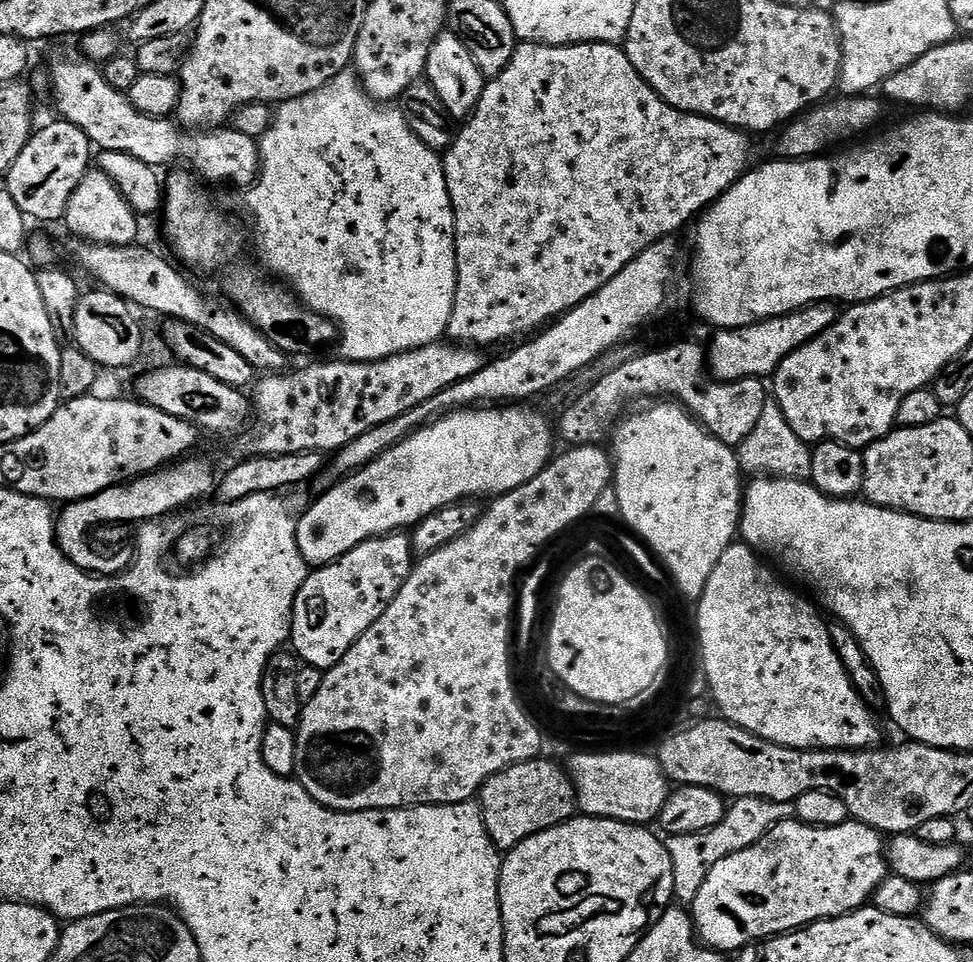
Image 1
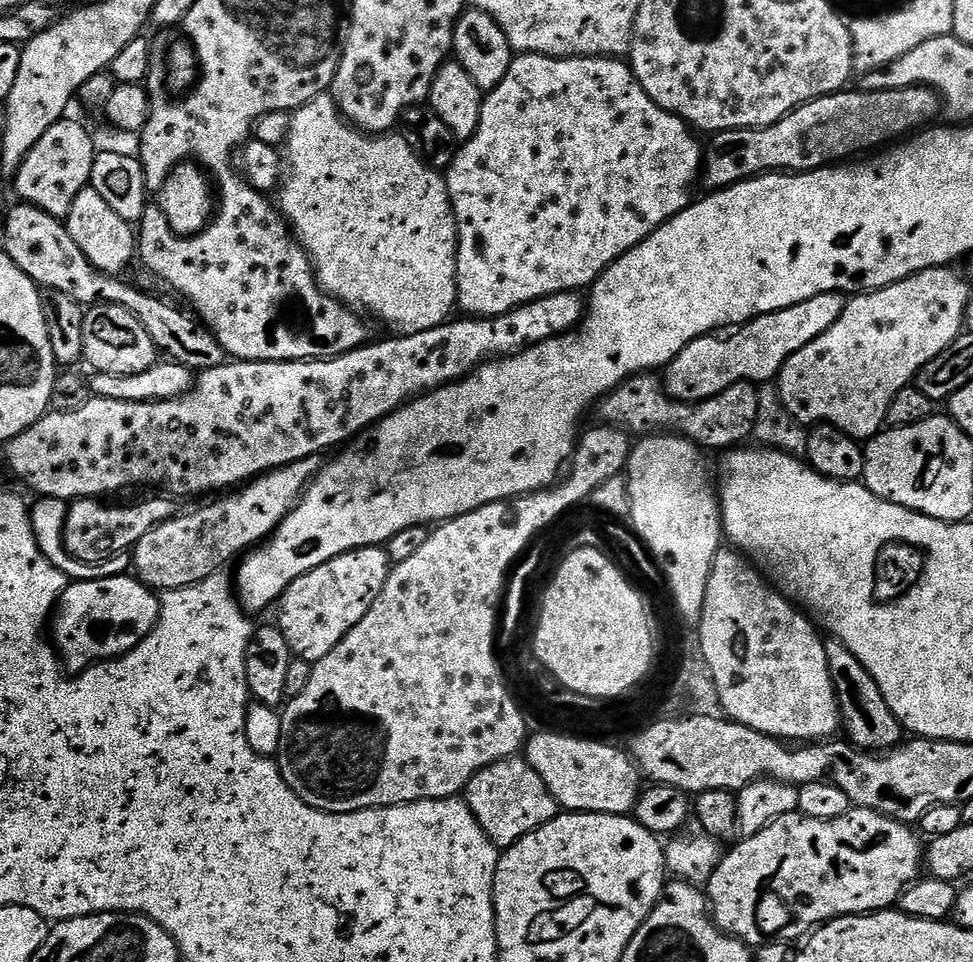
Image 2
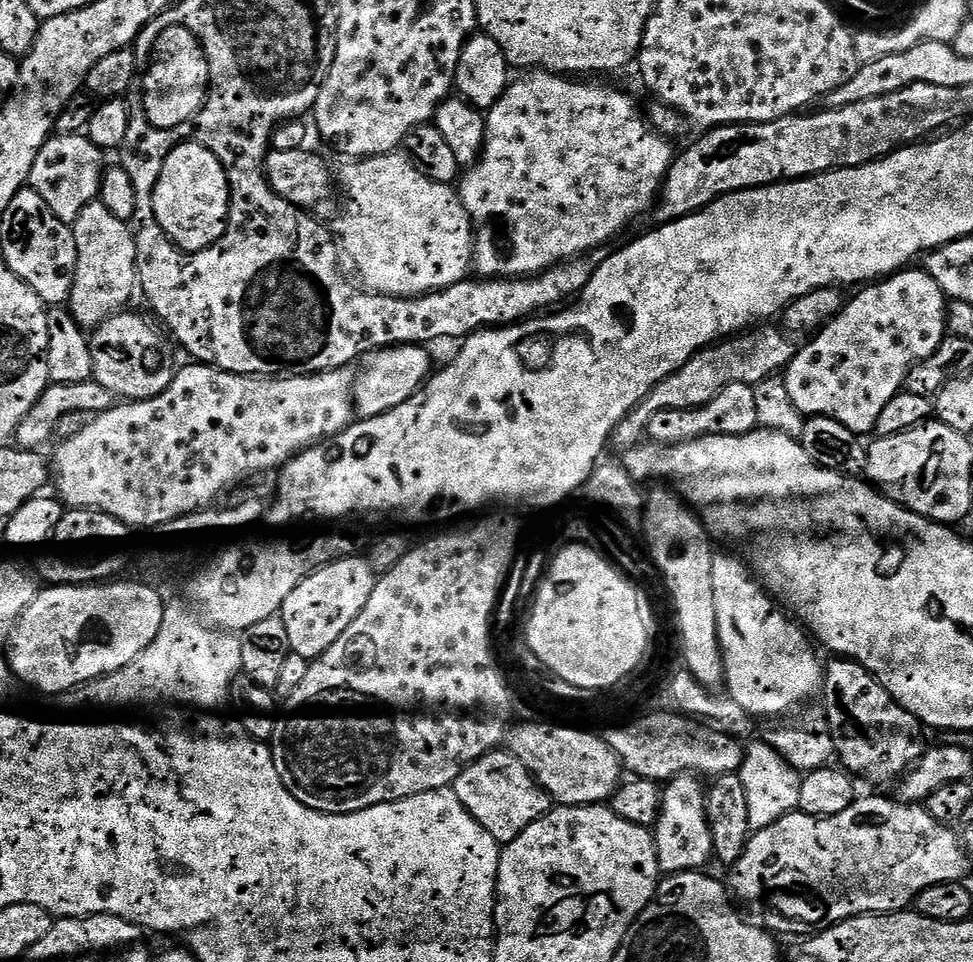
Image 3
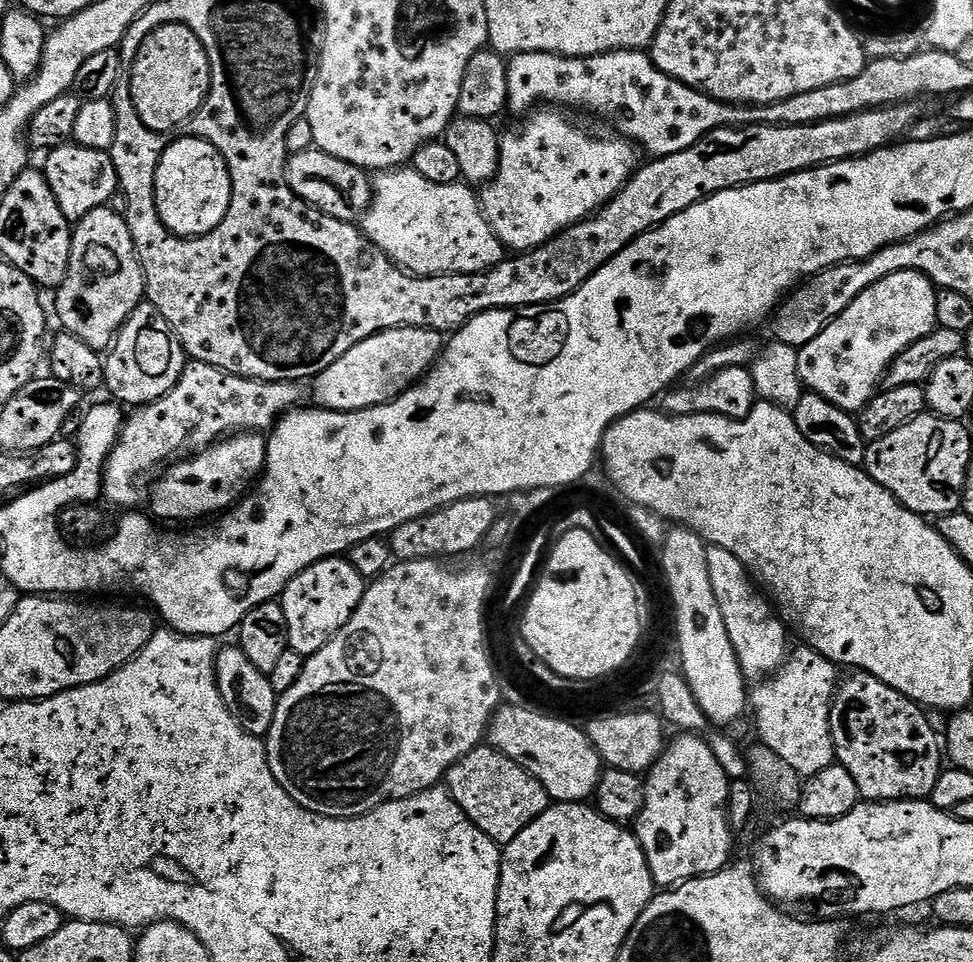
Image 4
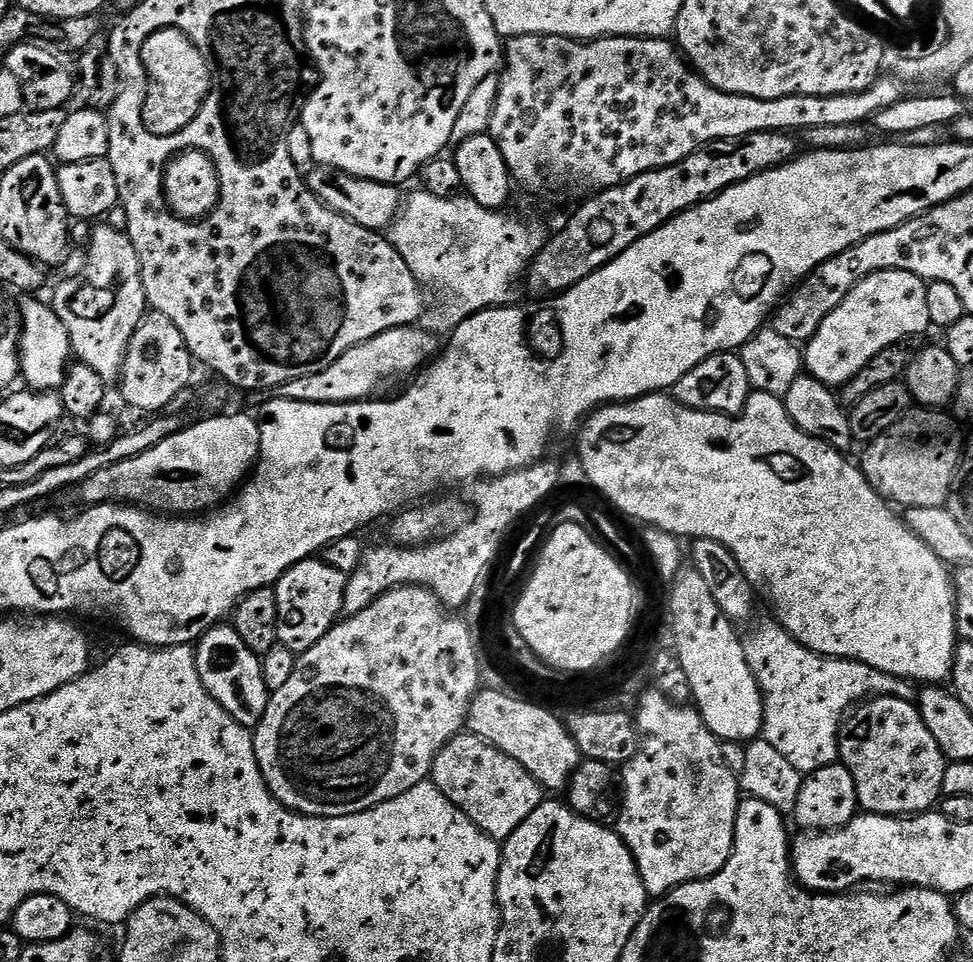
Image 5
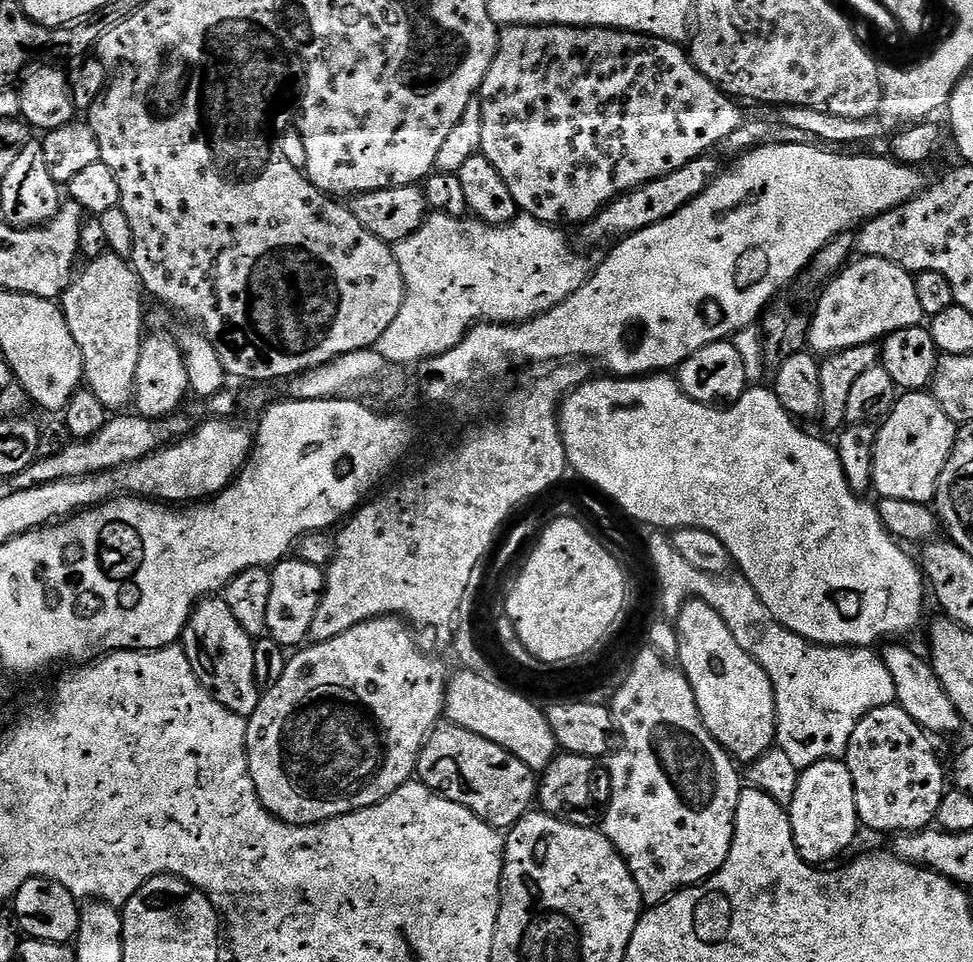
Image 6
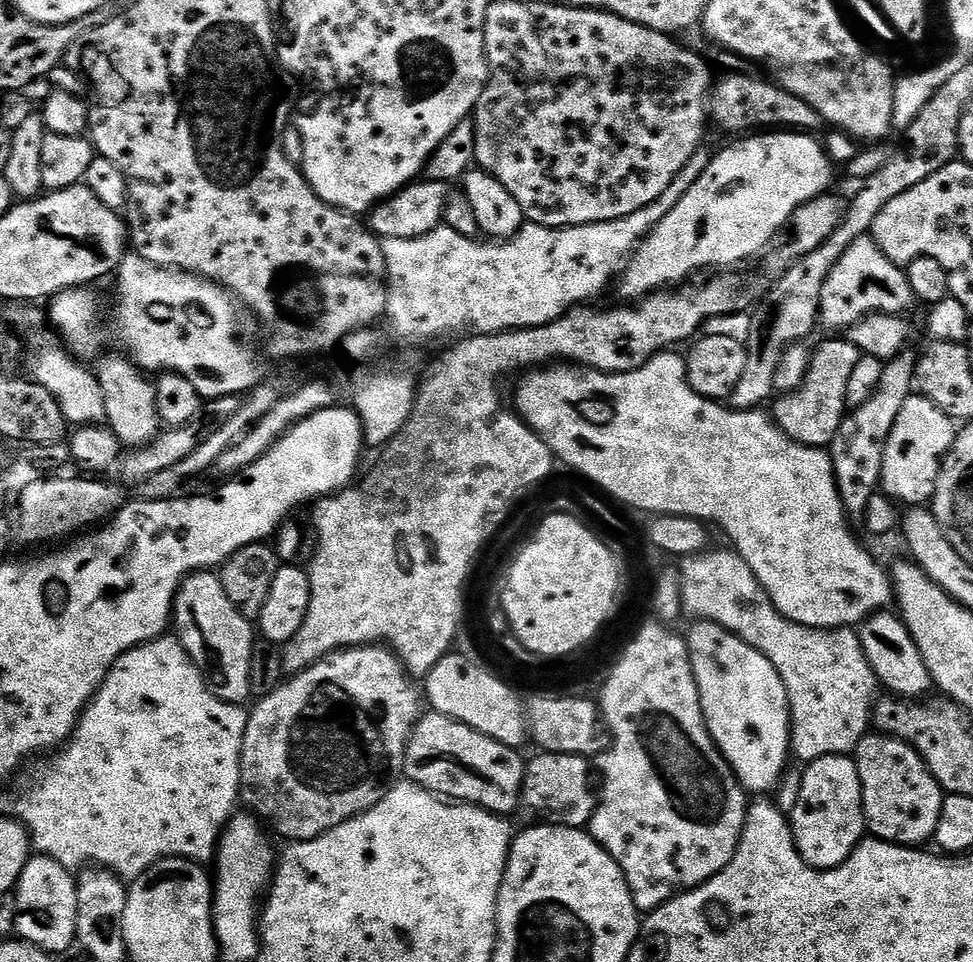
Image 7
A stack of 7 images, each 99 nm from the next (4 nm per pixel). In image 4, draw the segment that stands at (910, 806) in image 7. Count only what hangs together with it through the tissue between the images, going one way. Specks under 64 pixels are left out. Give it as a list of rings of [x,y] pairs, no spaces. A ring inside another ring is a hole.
[[[859,670],[853,671],[852,676],[848,676],[839,681],[835,696],[832,702],[832,709],[829,714],[829,728],[832,731],[833,746],[835,748],[835,763],[840,764],[846,770],[850,770],[850,778],[854,778],[854,783],[858,786],[861,797],[868,802],[879,802],[881,800],[922,800],[931,797],[934,786],[938,782],[942,771],[940,756],[942,760],[942,740],[936,737],[936,732],[932,729],[932,724],[928,721],[929,713],[915,704],[910,698],[906,698],[898,690],[886,686],[878,678],[874,678],[868,672]]]

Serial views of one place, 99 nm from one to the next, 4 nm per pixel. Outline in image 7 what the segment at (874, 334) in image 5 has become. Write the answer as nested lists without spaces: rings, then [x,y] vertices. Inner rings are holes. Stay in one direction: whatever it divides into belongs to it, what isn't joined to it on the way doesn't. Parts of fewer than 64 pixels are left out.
[[[871,235],[859,236],[844,251],[842,258],[838,258],[838,262],[826,278],[826,286],[822,286],[819,323],[823,327],[825,324],[828,328],[847,330],[868,316],[898,316],[907,313],[906,310],[911,304],[914,304],[914,297],[905,269],[899,264],[890,262],[890,258],[886,258],[886,254],[882,254],[880,247],[873,242]]]

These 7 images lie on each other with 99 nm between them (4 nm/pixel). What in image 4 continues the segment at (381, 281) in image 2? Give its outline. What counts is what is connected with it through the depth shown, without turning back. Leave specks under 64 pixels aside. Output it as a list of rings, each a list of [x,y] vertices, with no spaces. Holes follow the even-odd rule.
[[[410,166],[381,172],[375,177],[372,205],[362,217],[362,231],[367,239],[392,259],[397,268],[420,278],[447,276],[454,272],[467,276],[471,272],[486,272],[489,268],[496,267],[506,256],[504,245],[500,243],[480,209],[477,193],[467,183],[438,186],[438,182],[429,182]]]

